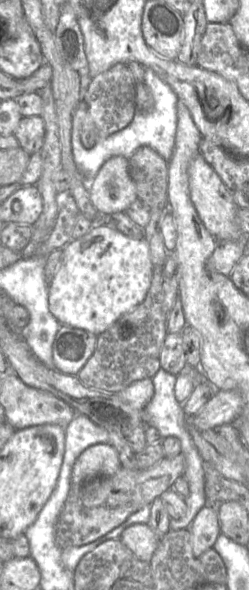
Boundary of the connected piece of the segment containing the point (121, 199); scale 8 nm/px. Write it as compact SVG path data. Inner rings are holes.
M123 156L108 159L91 182L88 192L101 215L125 212L138 198L129 174L129 159Z

